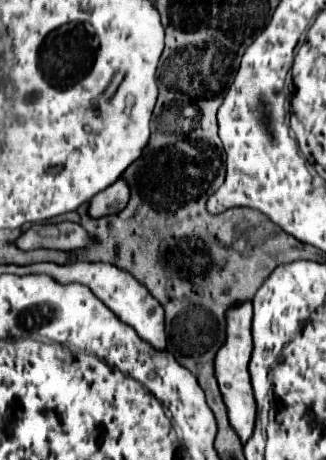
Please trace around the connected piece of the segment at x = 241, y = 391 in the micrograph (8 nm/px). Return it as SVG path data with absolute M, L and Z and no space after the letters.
M252 303L238 305L238 309L230 309L226 323L226 345L220 349L216 357L216 379L224 397L224 403L228 407L228 419L242 443L250 439L250 433L254 431L256 418L256 401L252 397L252 385L248 375L248 363L252 353L252 335L250 335L250 321L252 321Z

